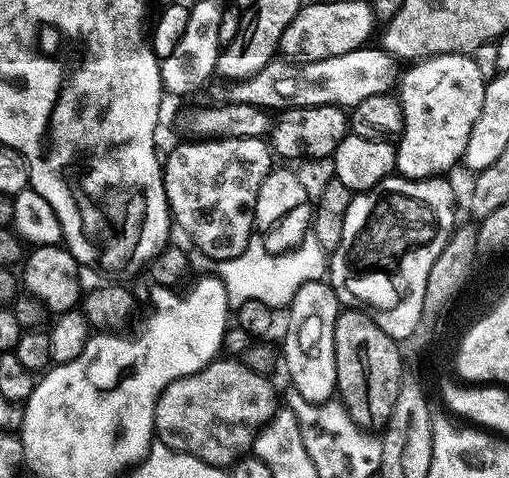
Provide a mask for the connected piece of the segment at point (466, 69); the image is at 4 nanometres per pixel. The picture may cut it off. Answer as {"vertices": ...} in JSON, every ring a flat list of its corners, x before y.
{"vertices":[[449,52,443,56,432,56,409,65,401,73,400,83,396,88,398,100,402,103,402,130,396,140,398,163,396,172,407,180,429,180,441,177,455,163,461,161,468,146,468,134,480,118,480,109,484,107,484,90,486,81,473,55]]}

